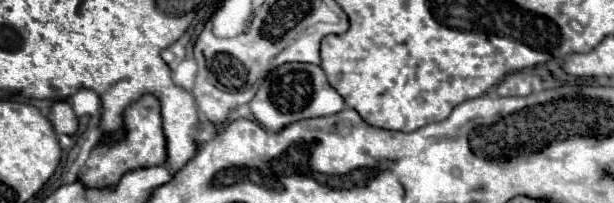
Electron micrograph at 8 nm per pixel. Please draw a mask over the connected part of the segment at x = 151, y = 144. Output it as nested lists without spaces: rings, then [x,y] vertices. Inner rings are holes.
[[[145,94],[135,104],[125,110],[125,132],[127,136],[115,144],[99,144],[91,150],[87,162],[79,170],[79,180],[85,186],[111,186],[125,172],[141,166],[157,166],[165,162],[165,136],[159,116],[159,100],[151,94]]]

